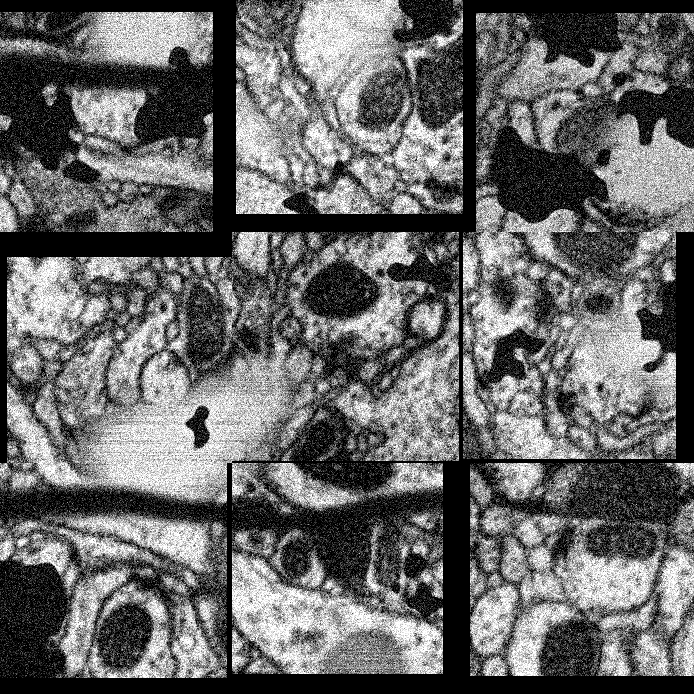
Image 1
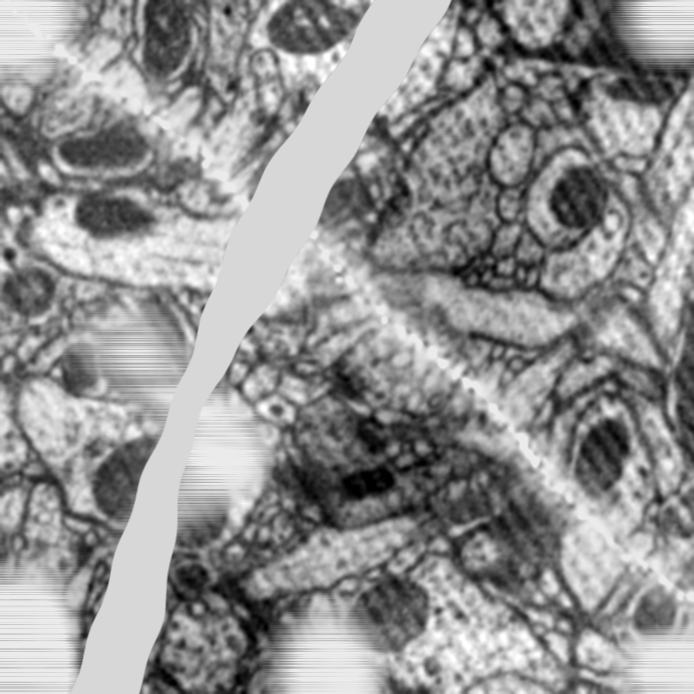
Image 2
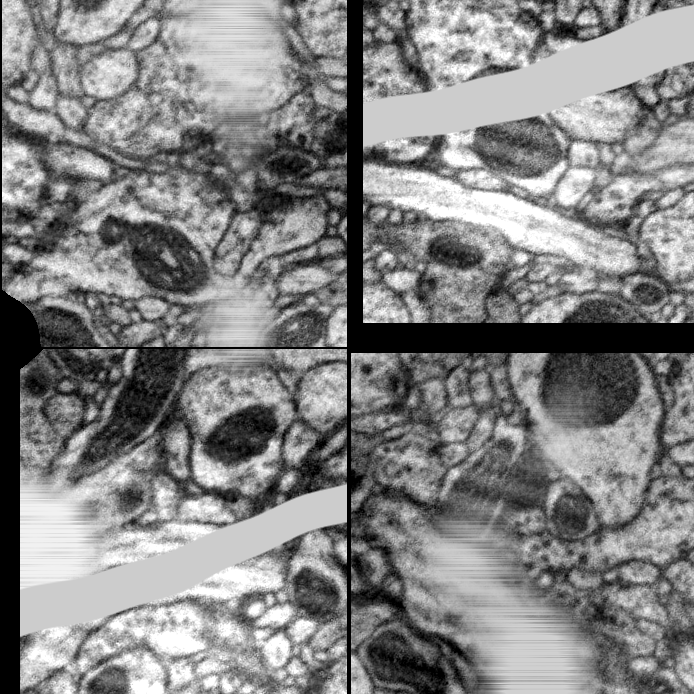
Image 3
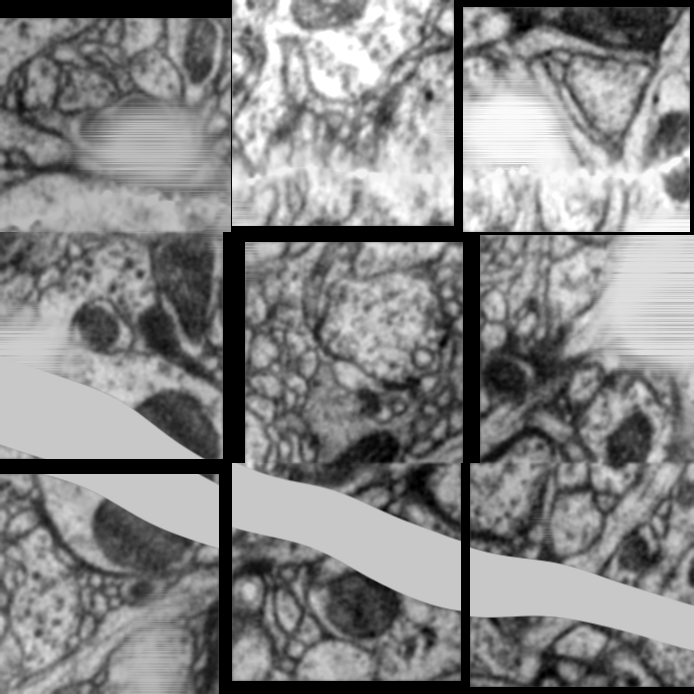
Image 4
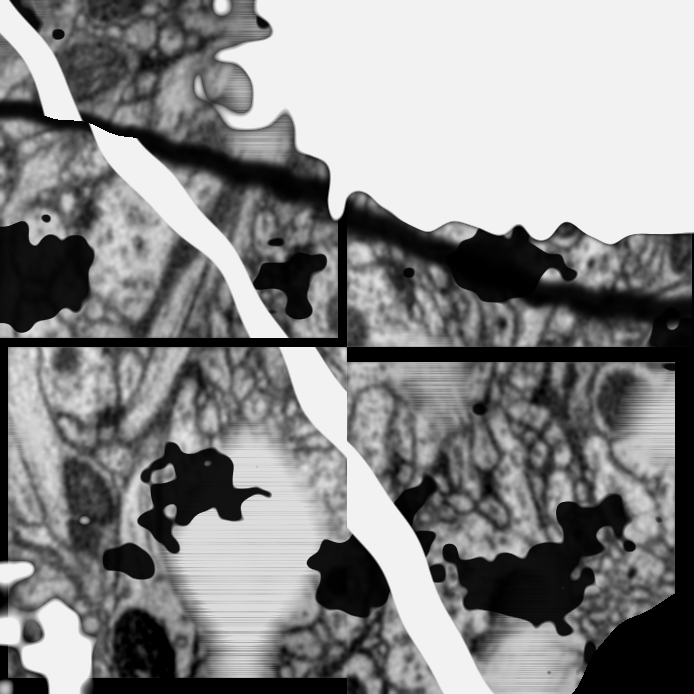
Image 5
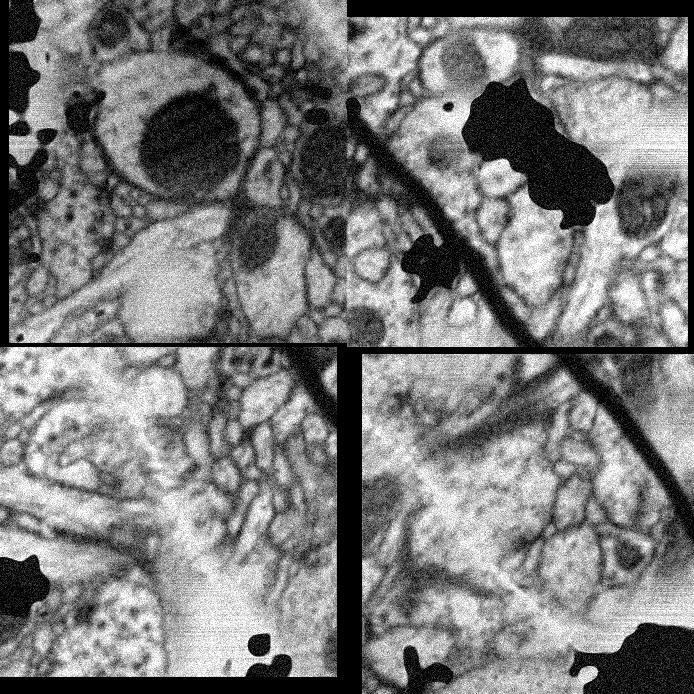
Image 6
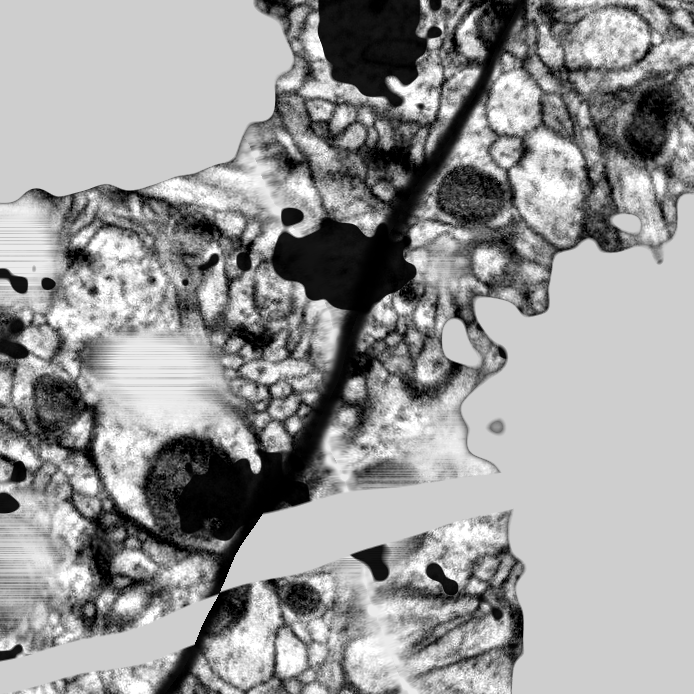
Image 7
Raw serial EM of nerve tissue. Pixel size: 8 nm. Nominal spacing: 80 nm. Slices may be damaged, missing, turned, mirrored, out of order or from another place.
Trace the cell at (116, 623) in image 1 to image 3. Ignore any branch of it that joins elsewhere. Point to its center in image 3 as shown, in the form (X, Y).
(237, 421)

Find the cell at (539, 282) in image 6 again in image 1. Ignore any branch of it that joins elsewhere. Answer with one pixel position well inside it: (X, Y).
(554, 657)

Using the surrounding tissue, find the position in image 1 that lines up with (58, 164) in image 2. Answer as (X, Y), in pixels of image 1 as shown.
(75, 446)

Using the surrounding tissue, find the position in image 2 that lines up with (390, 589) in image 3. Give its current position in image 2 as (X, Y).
(167, 195)

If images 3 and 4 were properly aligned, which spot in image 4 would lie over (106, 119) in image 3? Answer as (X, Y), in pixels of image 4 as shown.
(471, 83)

